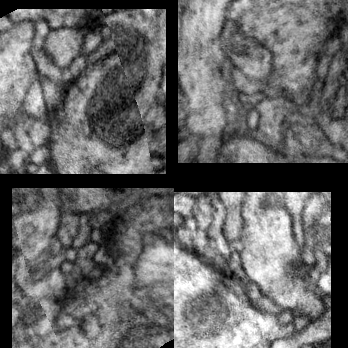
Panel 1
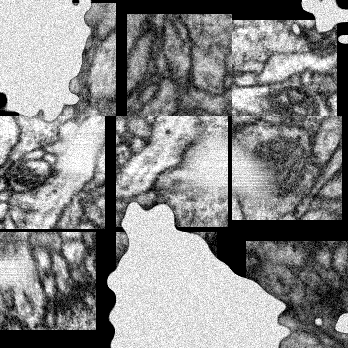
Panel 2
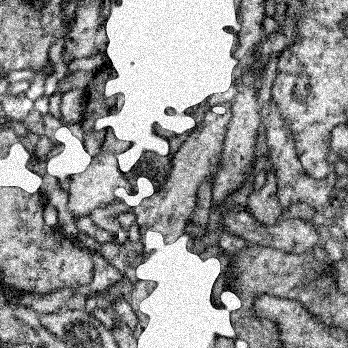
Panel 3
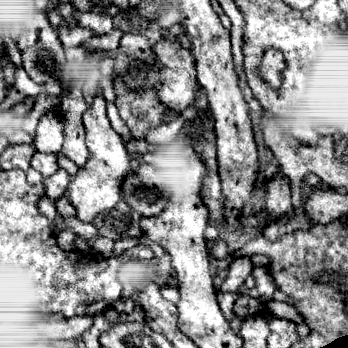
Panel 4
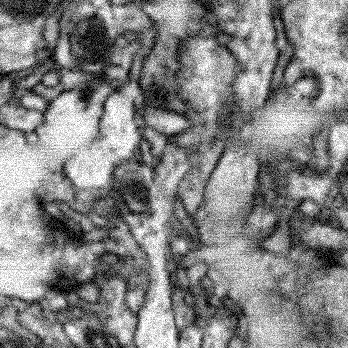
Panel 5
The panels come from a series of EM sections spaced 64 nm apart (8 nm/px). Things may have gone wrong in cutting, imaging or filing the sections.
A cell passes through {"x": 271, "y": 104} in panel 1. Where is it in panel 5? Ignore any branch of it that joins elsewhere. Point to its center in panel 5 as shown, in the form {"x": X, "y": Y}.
{"x": 262, "y": 222}

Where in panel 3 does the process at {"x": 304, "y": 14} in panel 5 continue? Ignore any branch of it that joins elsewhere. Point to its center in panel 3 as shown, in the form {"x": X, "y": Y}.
{"x": 342, "y": 72}

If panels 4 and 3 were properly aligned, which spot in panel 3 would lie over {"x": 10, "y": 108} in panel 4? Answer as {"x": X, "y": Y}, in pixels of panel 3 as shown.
{"x": 44, "y": 73}

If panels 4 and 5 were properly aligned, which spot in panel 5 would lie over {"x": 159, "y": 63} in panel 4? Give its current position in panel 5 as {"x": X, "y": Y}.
{"x": 197, "y": 51}

